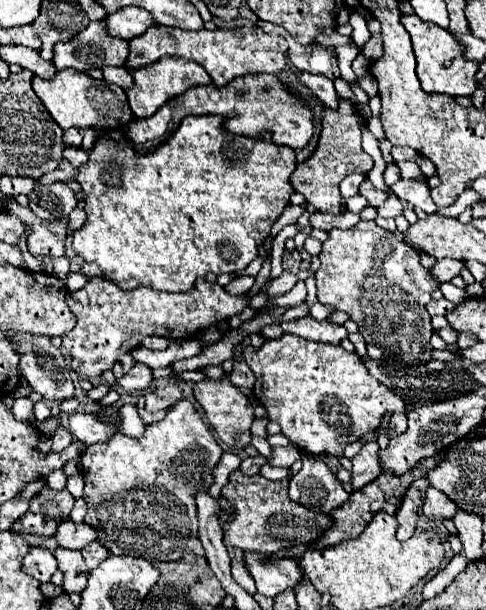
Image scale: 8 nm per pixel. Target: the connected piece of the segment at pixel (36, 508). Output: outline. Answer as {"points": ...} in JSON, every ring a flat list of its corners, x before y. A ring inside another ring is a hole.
{"points":[[43,486,41,492,37,492,31,498,29,512,41,512,41,522,37,518,37,524,41,524,41,536,53,536,59,522,69,516,71,508,75,504,75,498,69,490,53,490,49,486]]}

